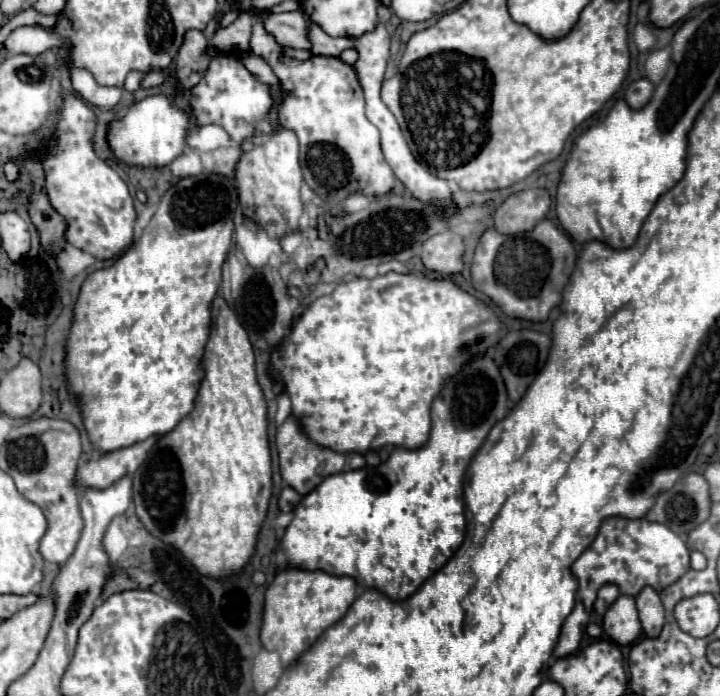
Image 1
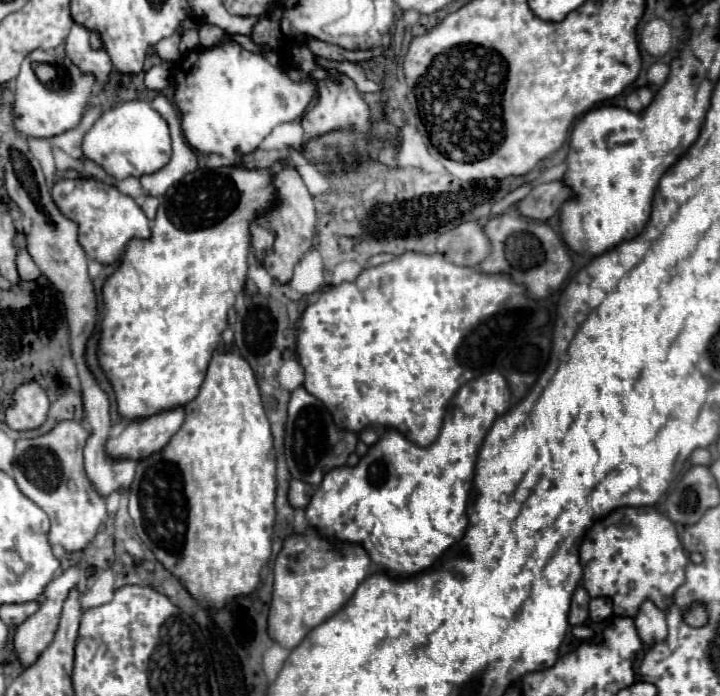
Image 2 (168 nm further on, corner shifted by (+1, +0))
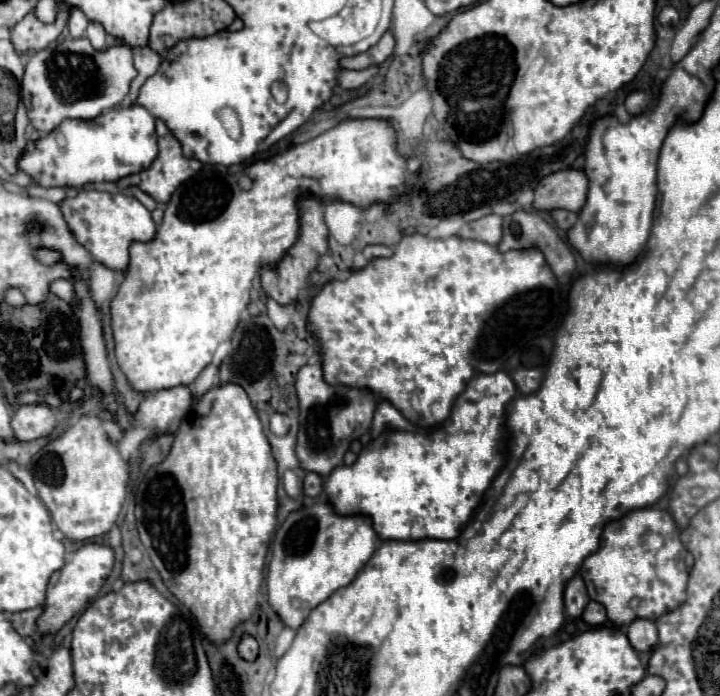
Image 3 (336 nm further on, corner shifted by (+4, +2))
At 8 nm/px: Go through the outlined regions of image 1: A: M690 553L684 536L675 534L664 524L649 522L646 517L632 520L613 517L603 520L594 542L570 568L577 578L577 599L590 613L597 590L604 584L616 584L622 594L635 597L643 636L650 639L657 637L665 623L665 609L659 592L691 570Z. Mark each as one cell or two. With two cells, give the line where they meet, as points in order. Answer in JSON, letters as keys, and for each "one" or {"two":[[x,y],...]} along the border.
{"A":{"two":[[658,593],[651,585],[645,585],[634,596]]}}

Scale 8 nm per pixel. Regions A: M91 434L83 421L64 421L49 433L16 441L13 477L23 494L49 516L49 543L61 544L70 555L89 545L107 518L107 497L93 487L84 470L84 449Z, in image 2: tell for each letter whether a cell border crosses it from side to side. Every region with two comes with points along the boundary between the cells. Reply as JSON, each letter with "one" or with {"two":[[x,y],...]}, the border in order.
{"A":"one"}

